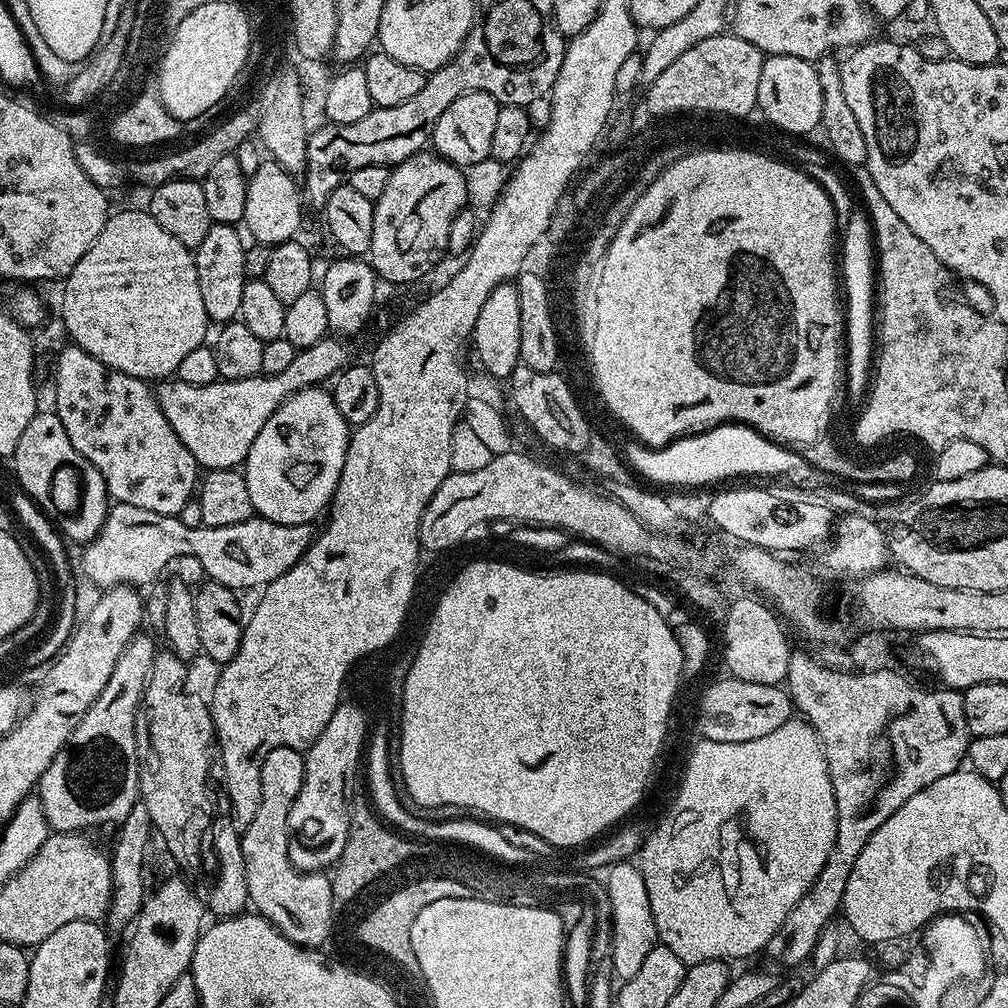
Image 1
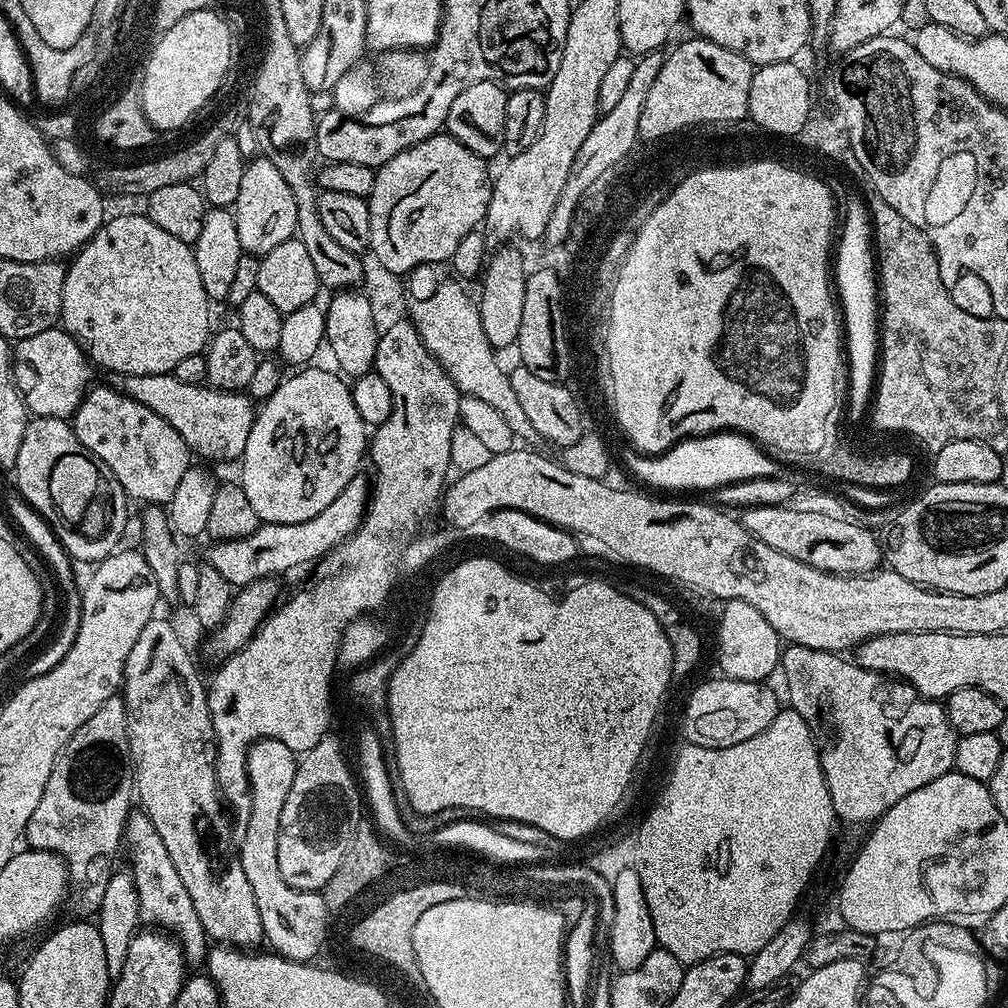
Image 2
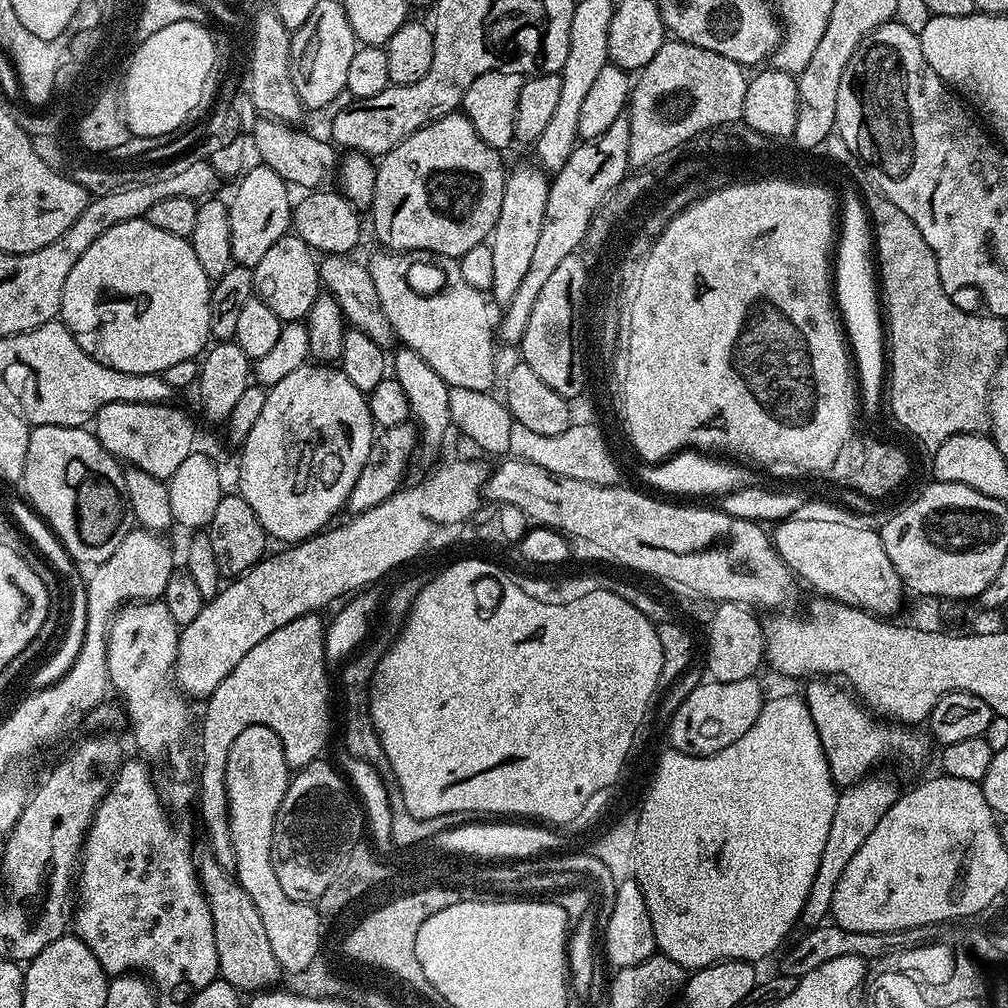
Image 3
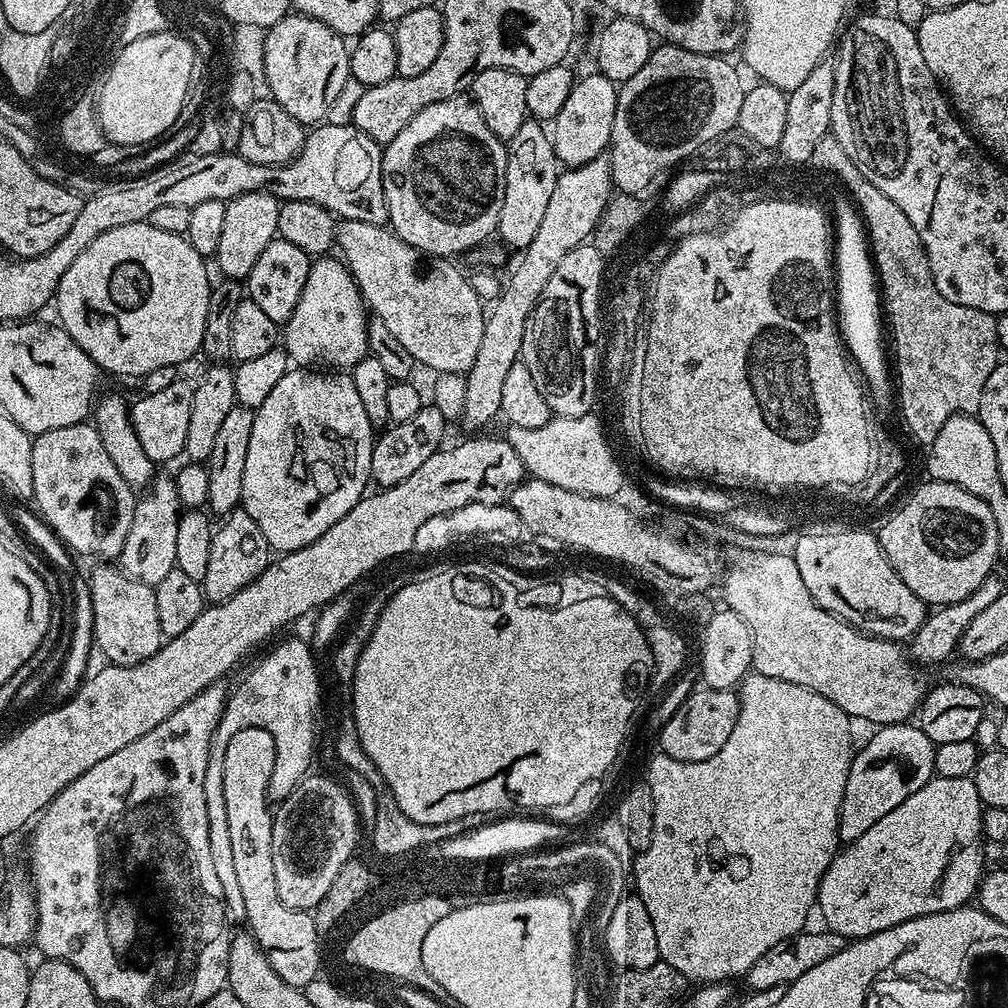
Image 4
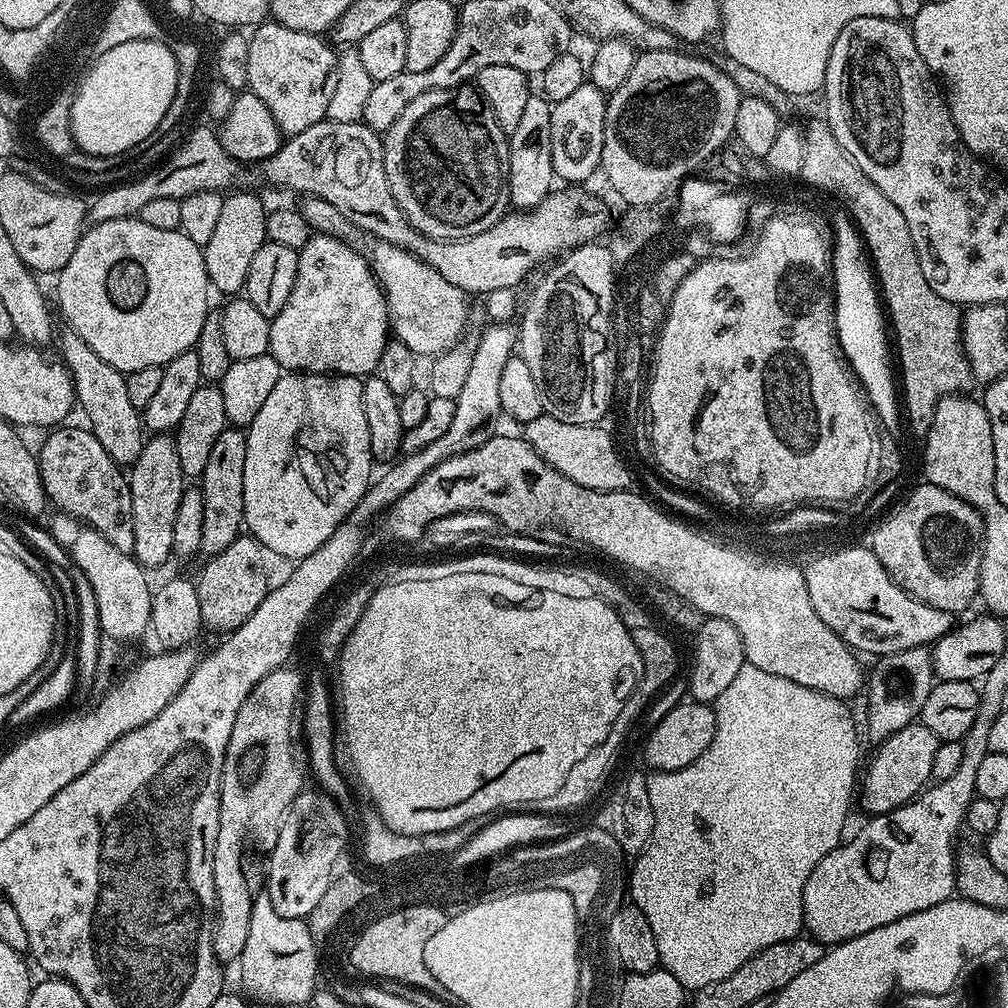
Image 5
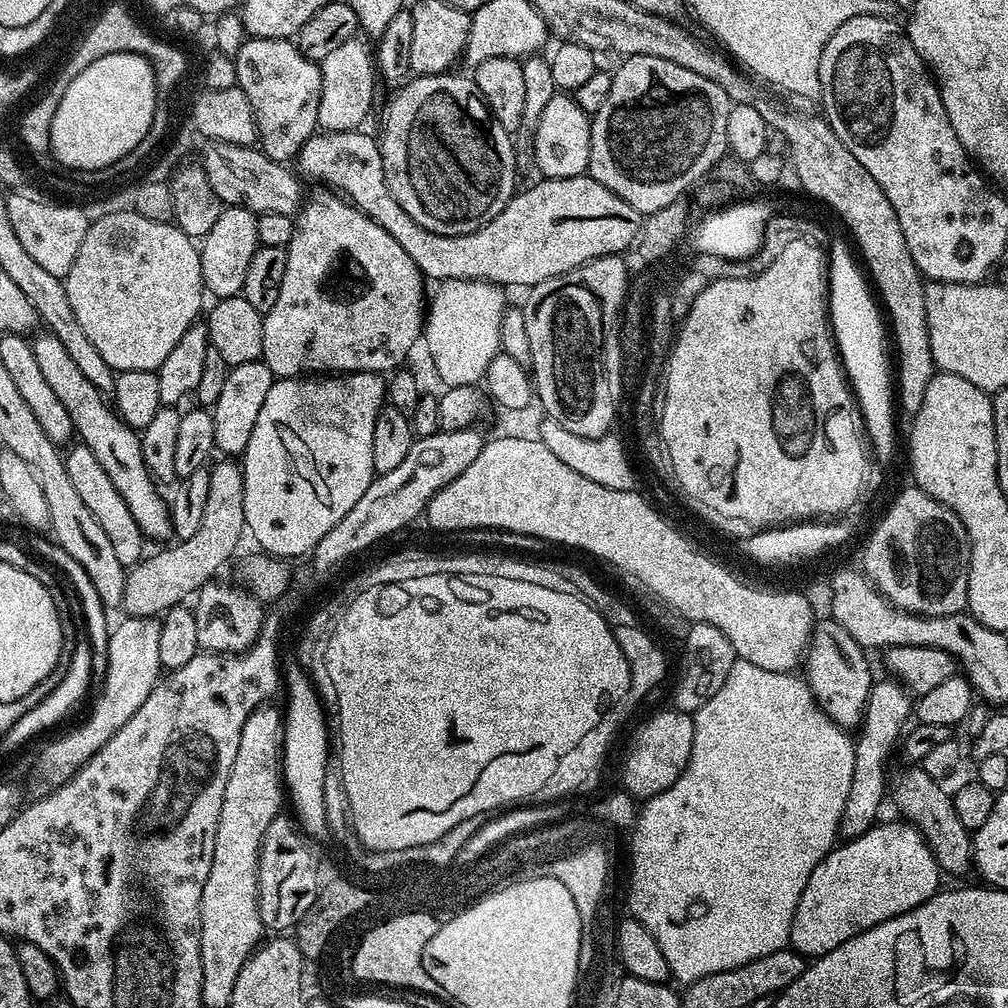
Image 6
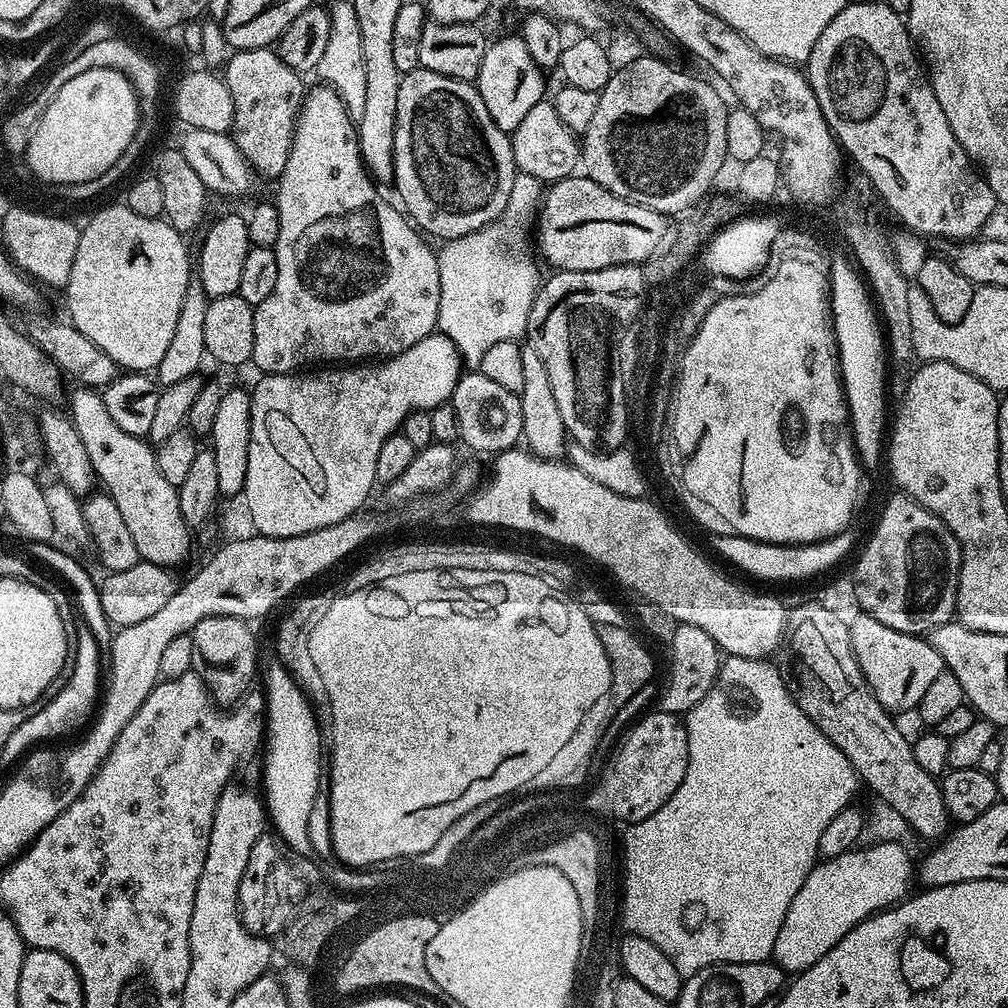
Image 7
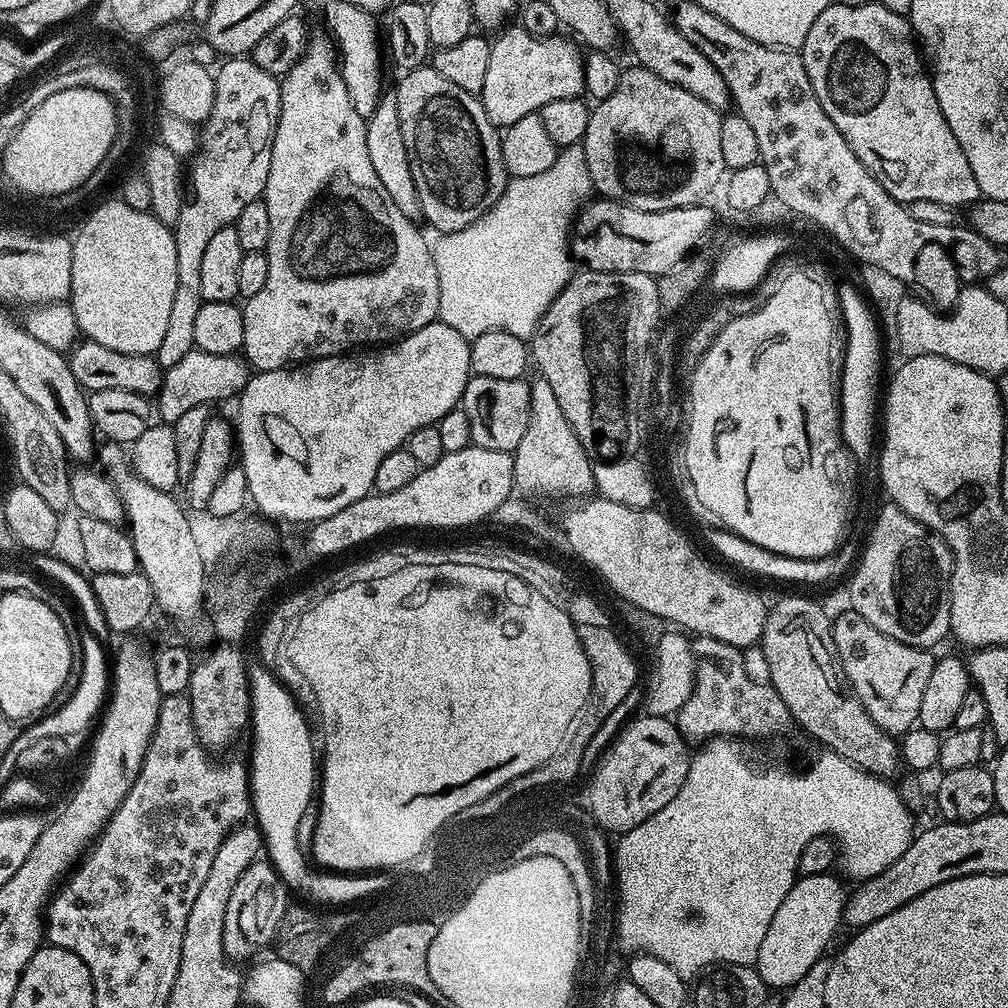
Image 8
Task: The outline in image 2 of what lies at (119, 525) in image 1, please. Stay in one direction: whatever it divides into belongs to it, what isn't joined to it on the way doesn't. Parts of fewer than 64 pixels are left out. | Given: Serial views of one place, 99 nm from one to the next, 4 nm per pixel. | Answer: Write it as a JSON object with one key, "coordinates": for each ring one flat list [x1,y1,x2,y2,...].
{"coordinates":[[358,474,344,487,342,494,322,510,314,518,306,518,306,522,293,524,265,524,254,530,254,534,246,534,246,538,237,540,215,541,206,556,207,563,212,565,226,582,234,586,243,586,275,577,276,572,288,572,291,568,300,568,303,564,315,565,324,559,333,548,337,548,342,541,349,540,358,530,358,526,368,511,370,499,370,480,364,474]]}

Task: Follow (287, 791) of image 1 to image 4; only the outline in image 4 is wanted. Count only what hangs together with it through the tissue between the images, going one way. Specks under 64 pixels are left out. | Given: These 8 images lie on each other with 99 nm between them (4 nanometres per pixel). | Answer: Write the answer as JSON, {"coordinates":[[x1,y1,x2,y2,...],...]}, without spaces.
{"coordinates":[[258,726,238,730,226,746,222,766,226,830,230,830,230,846,242,893,244,920,279,977,287,977,295,984,304,983,316,968,315,932,312,931,315,918,311,911,303,912,286,906,286,902,278,898,278,889,274,886,274,812,268,794,270,774,274,774,274,738,270,738,270,730,262,730]]}

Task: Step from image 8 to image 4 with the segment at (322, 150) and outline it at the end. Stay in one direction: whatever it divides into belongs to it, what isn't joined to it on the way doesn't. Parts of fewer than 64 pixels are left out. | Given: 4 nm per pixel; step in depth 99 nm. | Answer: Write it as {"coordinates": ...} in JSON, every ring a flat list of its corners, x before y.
{"coordinates":[[325,254,313,259,310,278,302,289,302,298,294,306,288,323,282,328,282,347,296,366,323,366,328,370,351,370,368,351,369,309,356,279,339,259]]}

